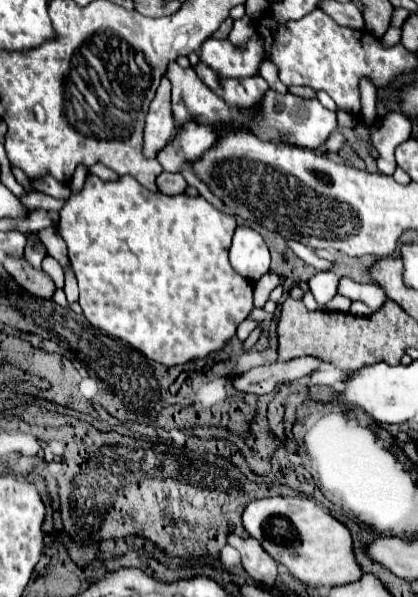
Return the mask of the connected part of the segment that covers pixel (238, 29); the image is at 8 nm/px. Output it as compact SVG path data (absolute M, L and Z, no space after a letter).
M242 17L238 21L234 21L234 29L230 31L228 35L228 41L236 47L244 47L250 39L252 39L252 33L254 33L254 25L252 25L252 19L250 17Z

